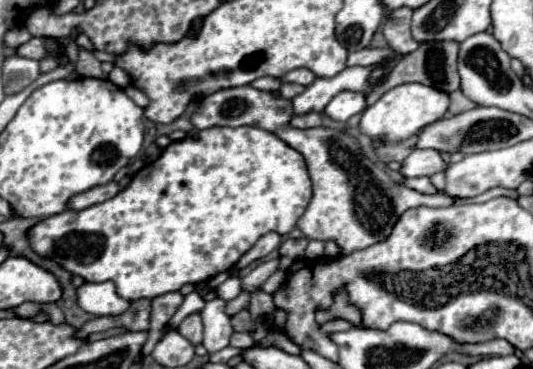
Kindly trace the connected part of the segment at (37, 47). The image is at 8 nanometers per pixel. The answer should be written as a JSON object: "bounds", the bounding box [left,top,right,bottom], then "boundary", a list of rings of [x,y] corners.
{"bounds":[17,37,49,59],"boundary":[[[33,37],[31,41],[27,41],[27,43],[17,47],[17,55],[29,57],[29,59],[43,59],[43,57],[49,55],[49,51],[47,51],[47,47],[45,47],[41,37]]]}

